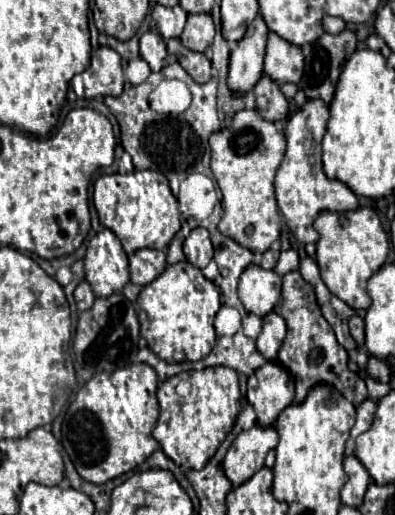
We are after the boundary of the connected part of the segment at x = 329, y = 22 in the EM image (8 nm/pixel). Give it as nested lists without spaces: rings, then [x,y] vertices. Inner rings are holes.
[[[324,16],[324,30],[328,34],[340,34],[346,28],[342,18],[334,18],[334,16]]]

